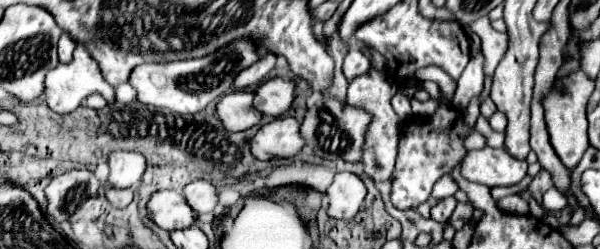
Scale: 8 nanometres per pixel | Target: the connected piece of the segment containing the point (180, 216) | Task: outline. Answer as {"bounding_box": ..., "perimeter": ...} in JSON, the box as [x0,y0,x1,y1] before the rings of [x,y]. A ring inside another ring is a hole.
{"bounding_box":[147,190,197,230],"perimeter":[[[161,190],[155,192],[147,204],[149,218],[165,230],[181,230],[195,226],[197,214],[193,208],[185,202],[185,196],[175,190]]]}

